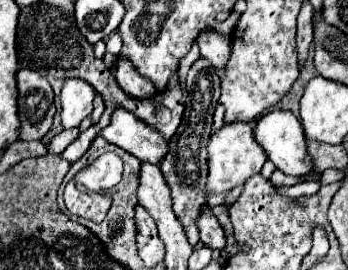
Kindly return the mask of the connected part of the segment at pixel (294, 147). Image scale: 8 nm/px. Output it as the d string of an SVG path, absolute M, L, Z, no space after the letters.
M270 111L268 115L264 115L254 125L254 137L264 147L264 151L268 153L268 159L284 175L304 177L304 175L312 173L312 157L308 155L308 147L306 147L306 137L304 137L302 125L290 111Z

